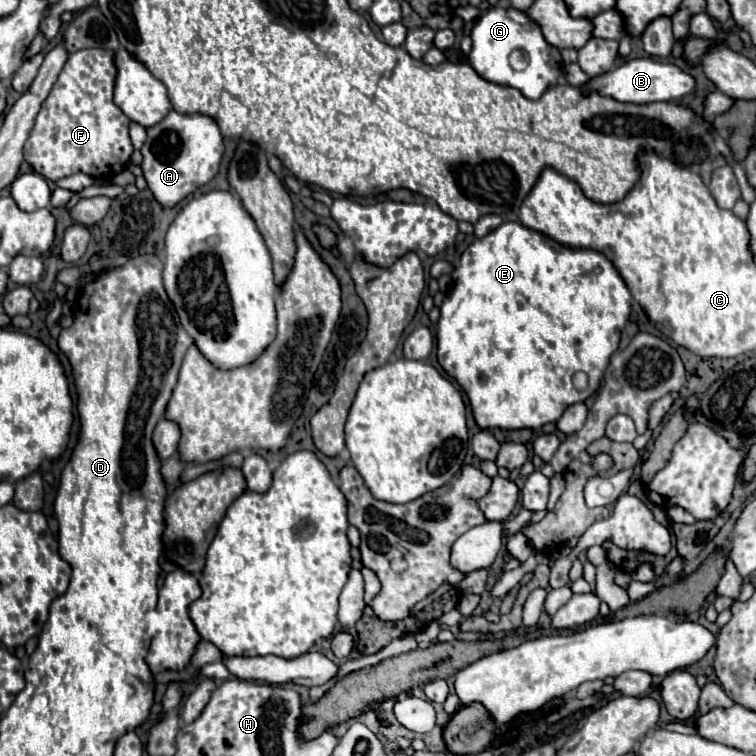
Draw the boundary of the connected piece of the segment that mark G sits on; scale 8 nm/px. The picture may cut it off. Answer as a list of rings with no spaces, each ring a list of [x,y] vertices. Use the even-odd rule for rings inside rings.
[[[492,9],[486,15],[482,15],[474,29],[472,29],[472,53],[470,53],[470,65],[488,81],[502,83],[514,89],[520,89],[528,99],[538,99],[550,85],[556,85],[562,81],[562,57],[560,51],[544,41],[540,35],[540,27],[528,19],[522,11],[512,9]],[[514,49],[522,49],[528,55],[528,67],[524,71],[516,71],[508,63],[508,55]]]

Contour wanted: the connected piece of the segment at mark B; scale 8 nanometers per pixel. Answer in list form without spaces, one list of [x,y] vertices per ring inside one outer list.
[[[632,59],[608,73],[594,77],[586,89],[596,89],[600,95],[610,95],[622,103],[652,103],[652,101],[676,101],[696,89],[696,79],[672,63],[660,63],[652,59]]]

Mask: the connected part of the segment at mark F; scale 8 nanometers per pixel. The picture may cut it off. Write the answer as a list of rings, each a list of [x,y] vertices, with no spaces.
[[[76,51],[68,57],[24,145],[24,161],[32,165],[38,175],[50,181],[74,173],[86,173],[94,179],[112,179],[128,167],[134,151],[128,137],[130,119],[112,101],[114,75],[112,51]]]

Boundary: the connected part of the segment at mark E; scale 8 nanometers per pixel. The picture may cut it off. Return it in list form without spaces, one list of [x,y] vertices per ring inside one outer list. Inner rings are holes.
[[[508,221],[508,223],[502,223],[498,229],[494,229],[492,233],[488,233],[486,237],[476,239],[462,253],[460,263],[456,265],[456,269],[452,273],[452,289],[440,307],[440,319],[438,319],[438,333],[436,333],[438,363],[466,391],[466,395],[470,399],[472,415],[480,429],[506,429],[506,431],[508,429],[540,429],[544,423],[556,423],[566,407],[570,407],[574,403],[582,403],[596,393],[596,389],[600,387],[602,375],[610,363],[610,355],[618,349],[620,333],[630,317],[630,307],[632,307],[632,295],[626,287],[626,281],[602,253],[590,251],[590,249],[564,247],[564,245],[556,243],[554,239],[524,227],[522,223]],[[576,371],[584,371],[590,377],[588,389],[584,389],[584,391],[574,389],[572,377]]]

